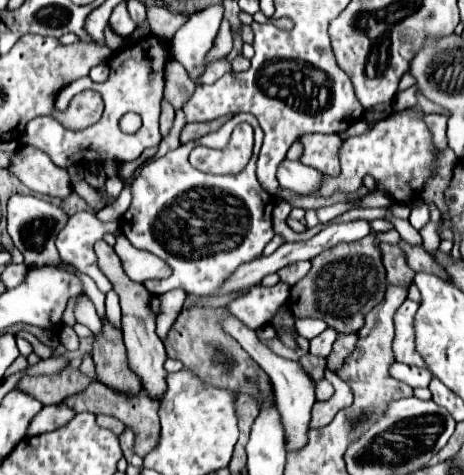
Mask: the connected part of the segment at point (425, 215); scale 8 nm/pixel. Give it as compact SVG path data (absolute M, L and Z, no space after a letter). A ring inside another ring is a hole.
M423 202L421 206L413 208L413 210L411 210L411 216L409 216L409 222L411 222L411 226L413 226L415 230L421 230L421 228L429 222L429 206Z

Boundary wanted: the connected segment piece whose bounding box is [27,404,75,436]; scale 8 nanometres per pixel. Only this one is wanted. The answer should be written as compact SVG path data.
M65 404L43 406L43 410L31 420L31 424L27 428L27 436L35 436L35 434L41 434L41 432L51 432L55 428L61 428L73 416L75 416L75 412L71 408L67 408Z

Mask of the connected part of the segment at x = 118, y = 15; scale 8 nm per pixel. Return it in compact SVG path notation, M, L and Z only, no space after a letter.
M121 2L113 8L113 14L111 14L111 20L109 20L109 26L115 34L119 34L121 38L129 38L135 30L135 22L129 18L129 12L127 12L127 2Z

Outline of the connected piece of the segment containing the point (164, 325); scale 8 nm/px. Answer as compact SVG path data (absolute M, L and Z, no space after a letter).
M171 290L159 296L161 302L161 312L157 318L157 334L165 340L171 324L175 322L179 308L183 308L183 300L185 300L185 292L183 290Z

